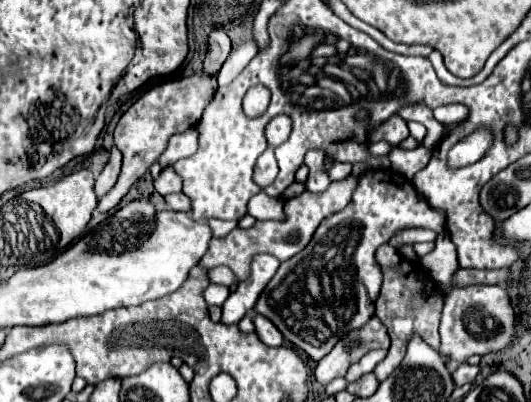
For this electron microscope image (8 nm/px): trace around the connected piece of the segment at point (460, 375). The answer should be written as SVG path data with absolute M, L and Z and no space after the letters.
M463 362L463 364L459 364L459 368L453 372L453 380L455 380L457 386L463 386L463 384L467 384L467 382L473 382L475 376L477 376L477 372L479 372L479 366L471 366L471 364Z

